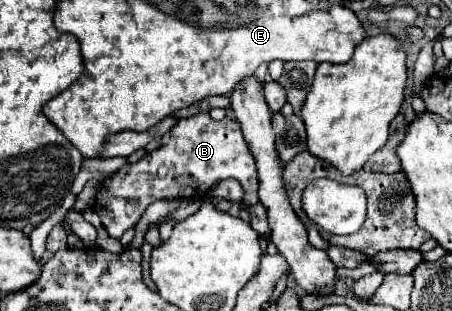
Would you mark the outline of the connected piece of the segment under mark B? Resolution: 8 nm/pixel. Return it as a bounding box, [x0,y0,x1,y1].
[95,112,257,238]

